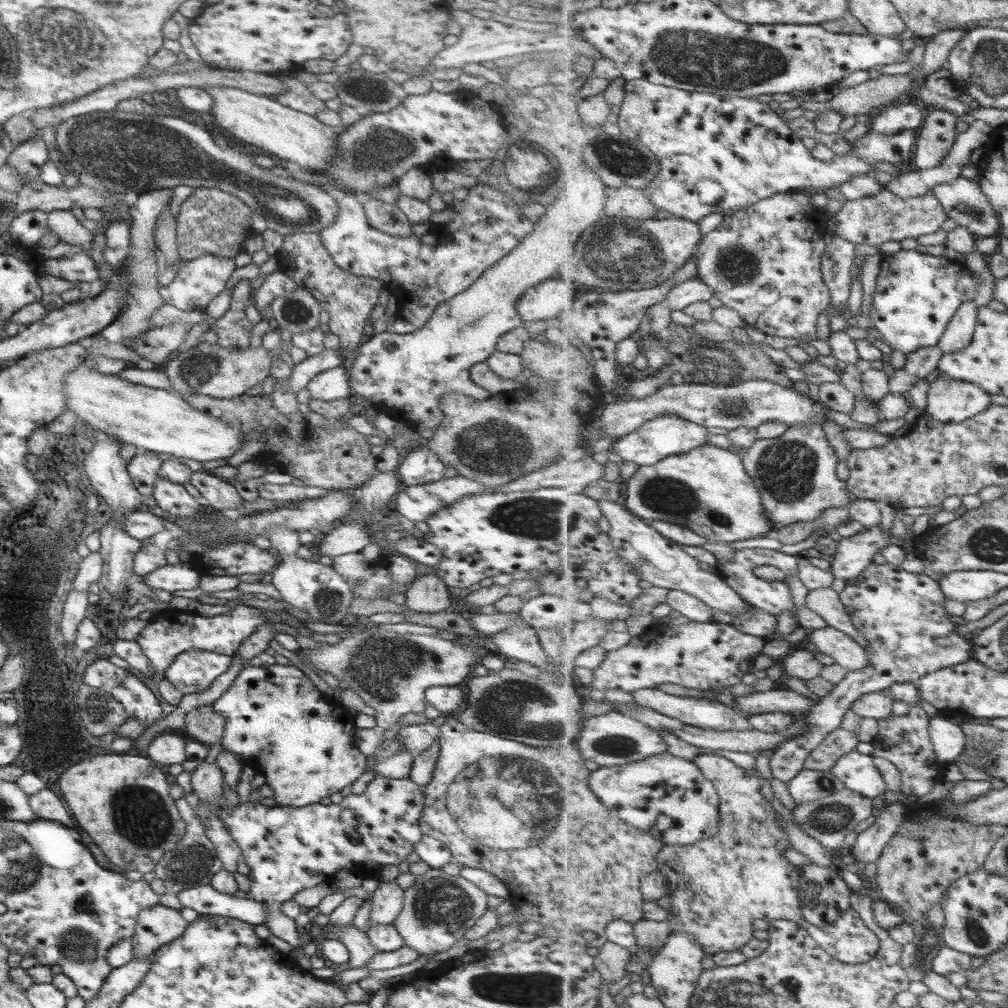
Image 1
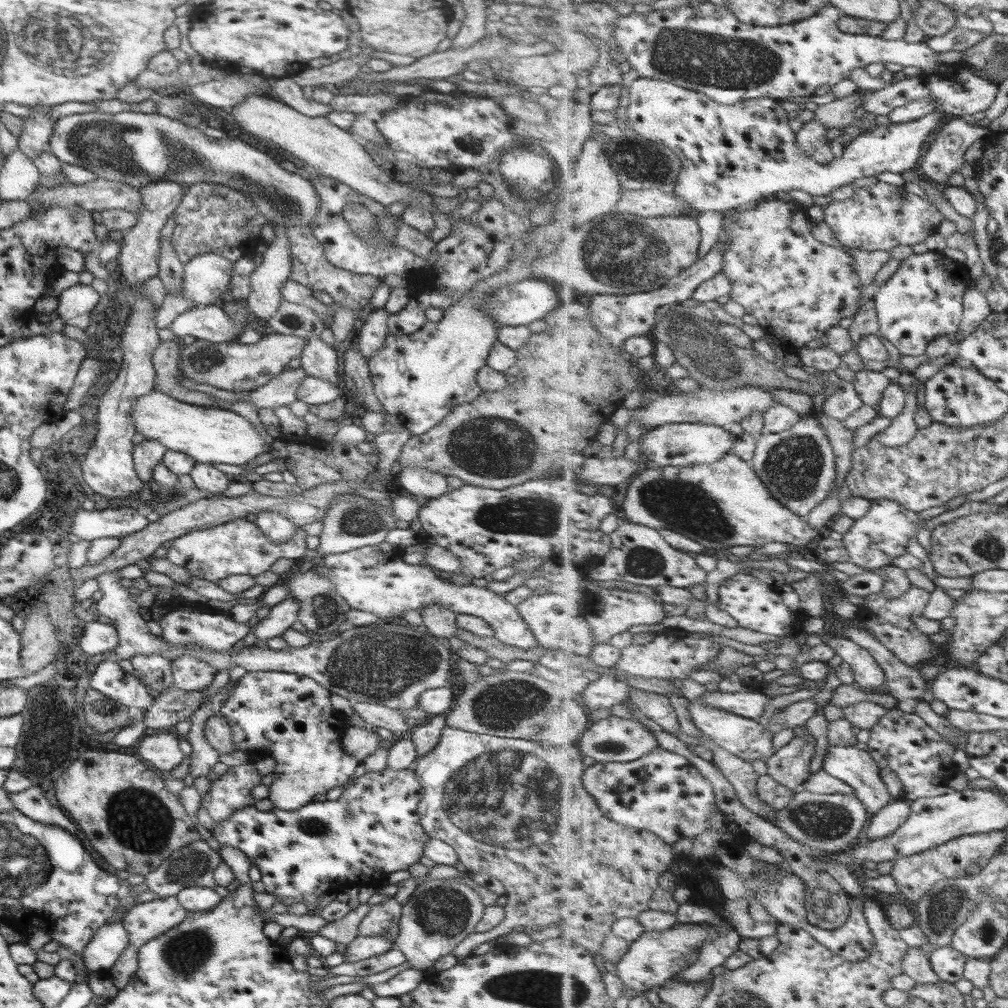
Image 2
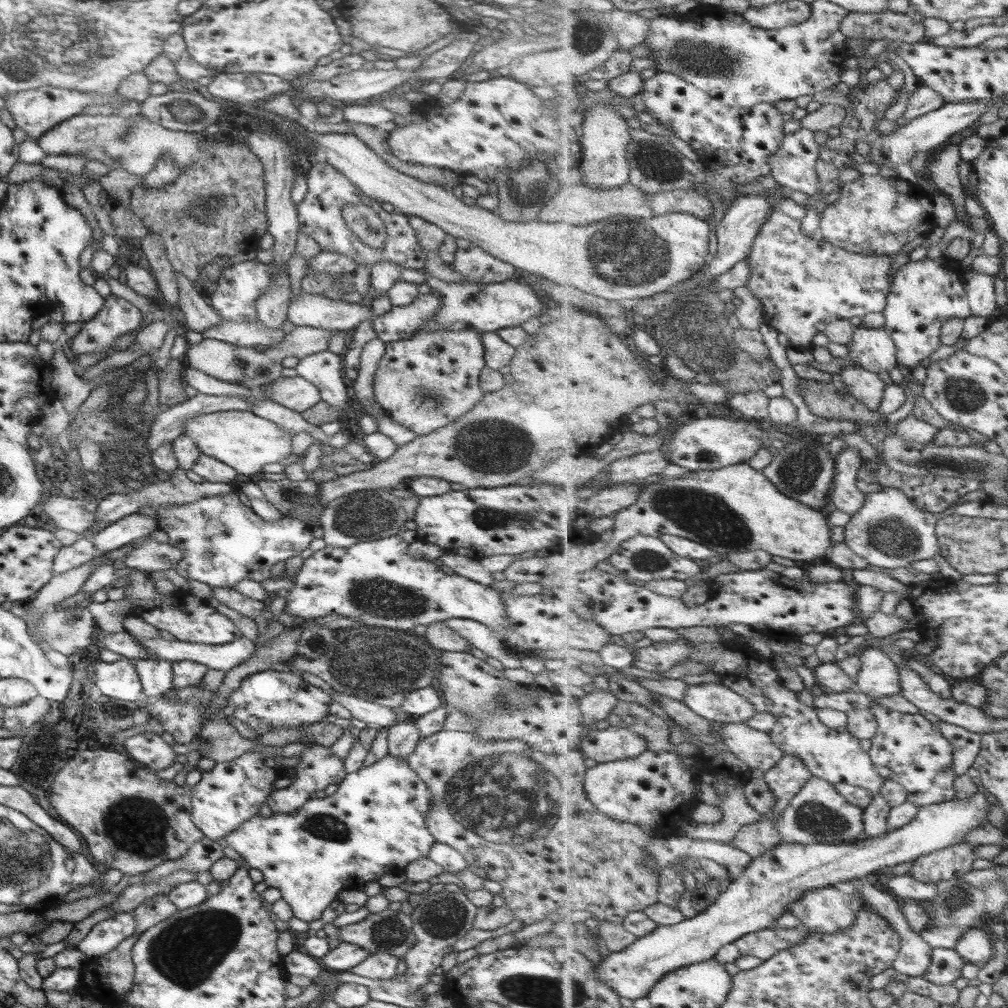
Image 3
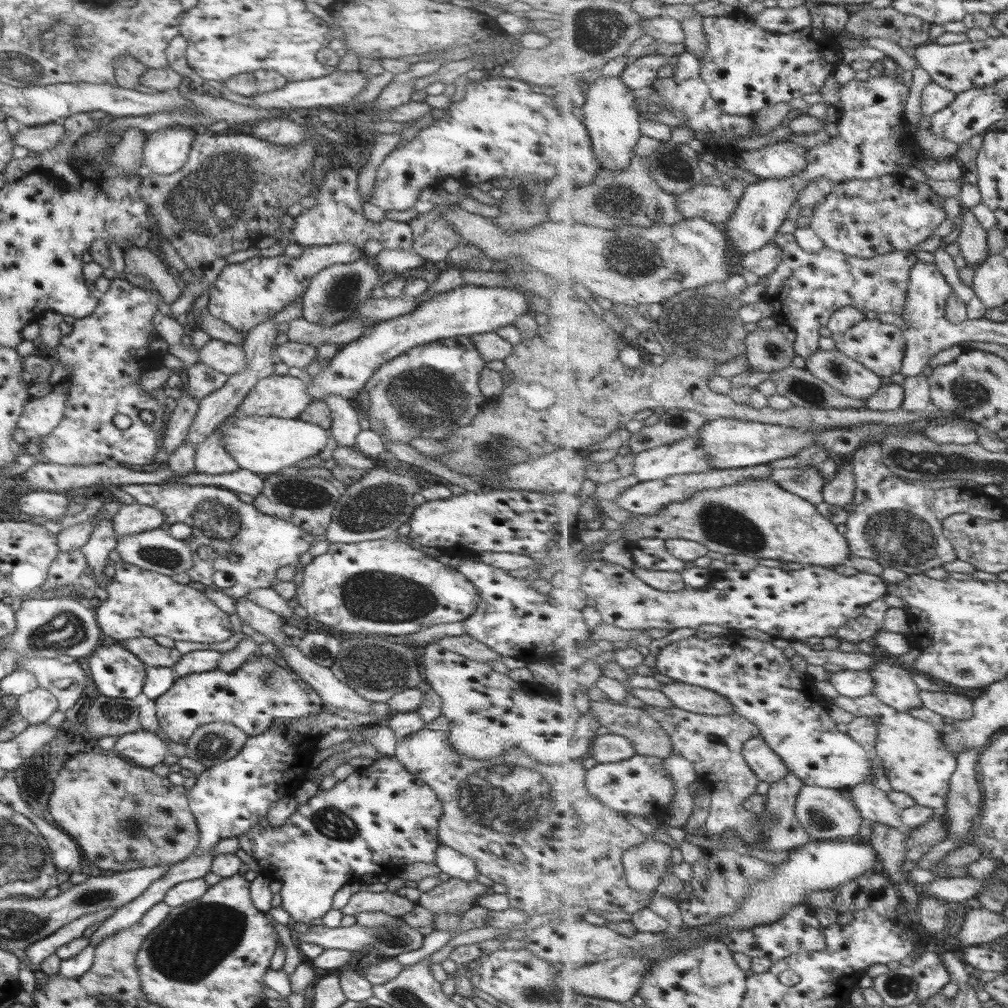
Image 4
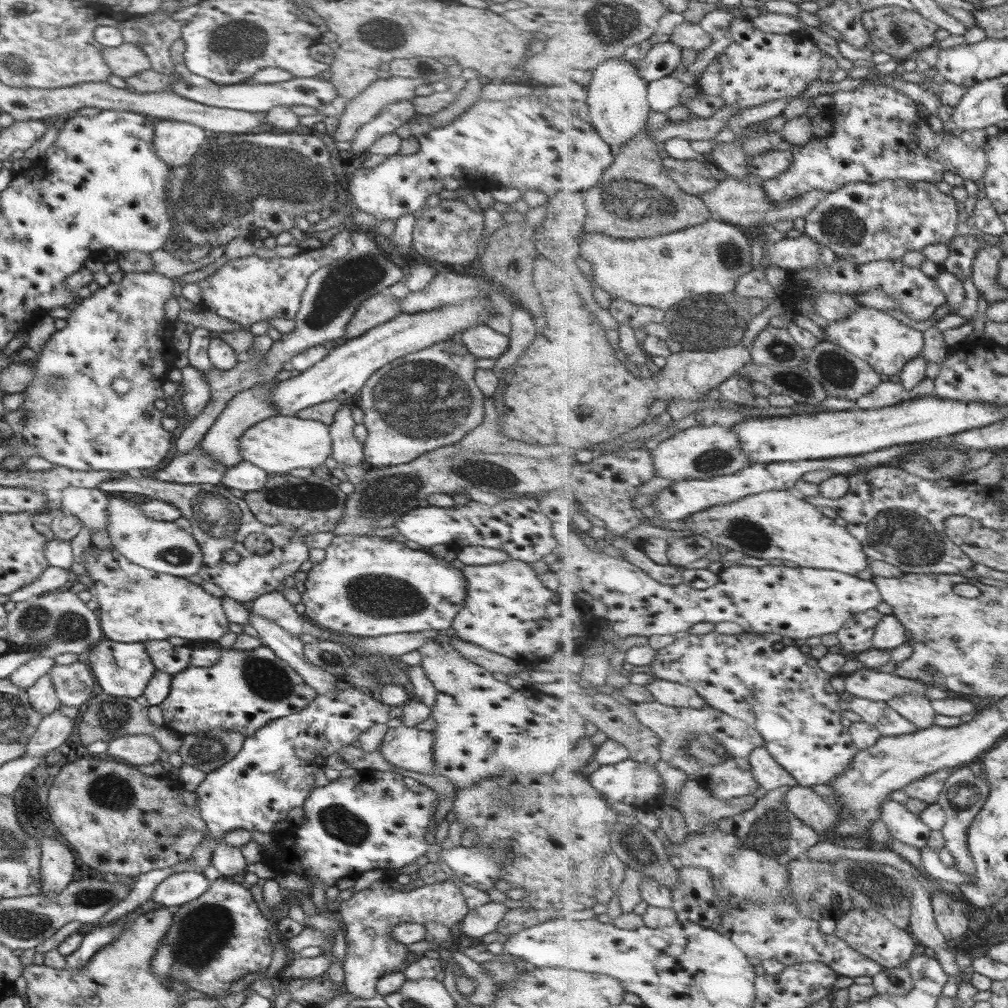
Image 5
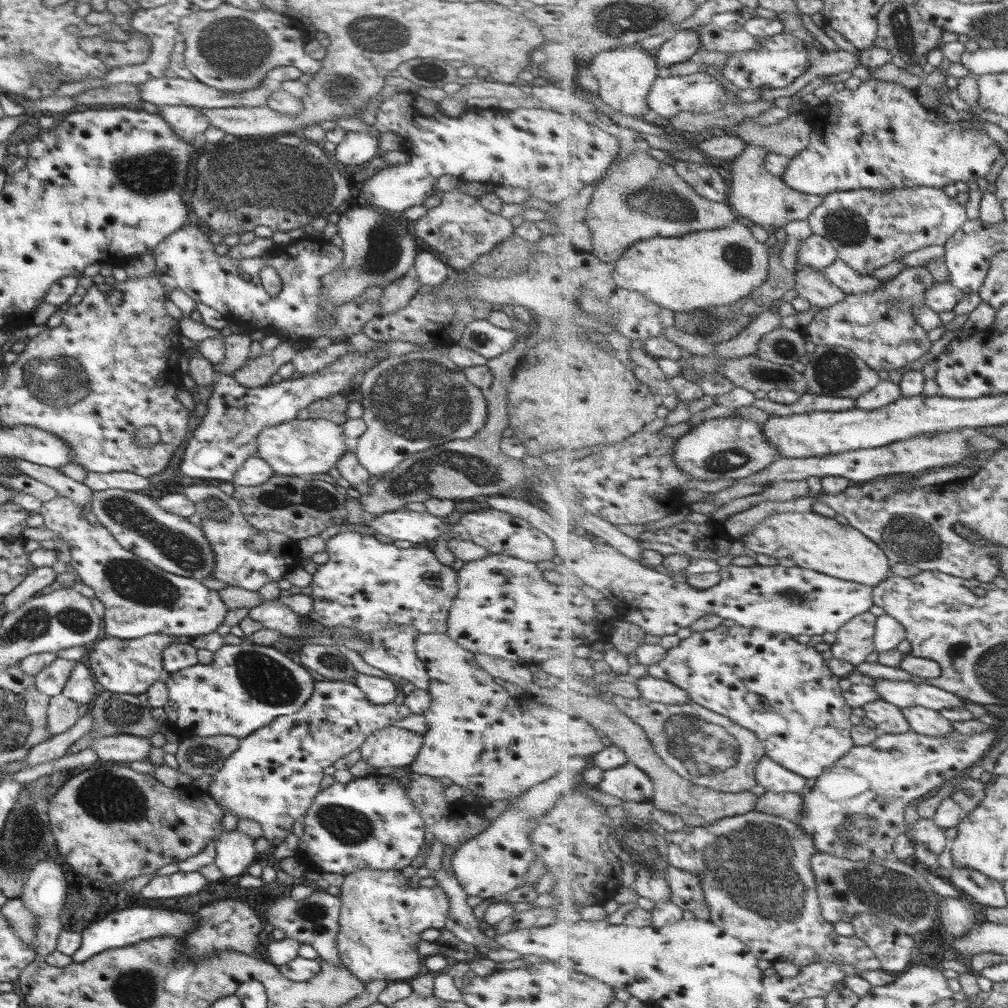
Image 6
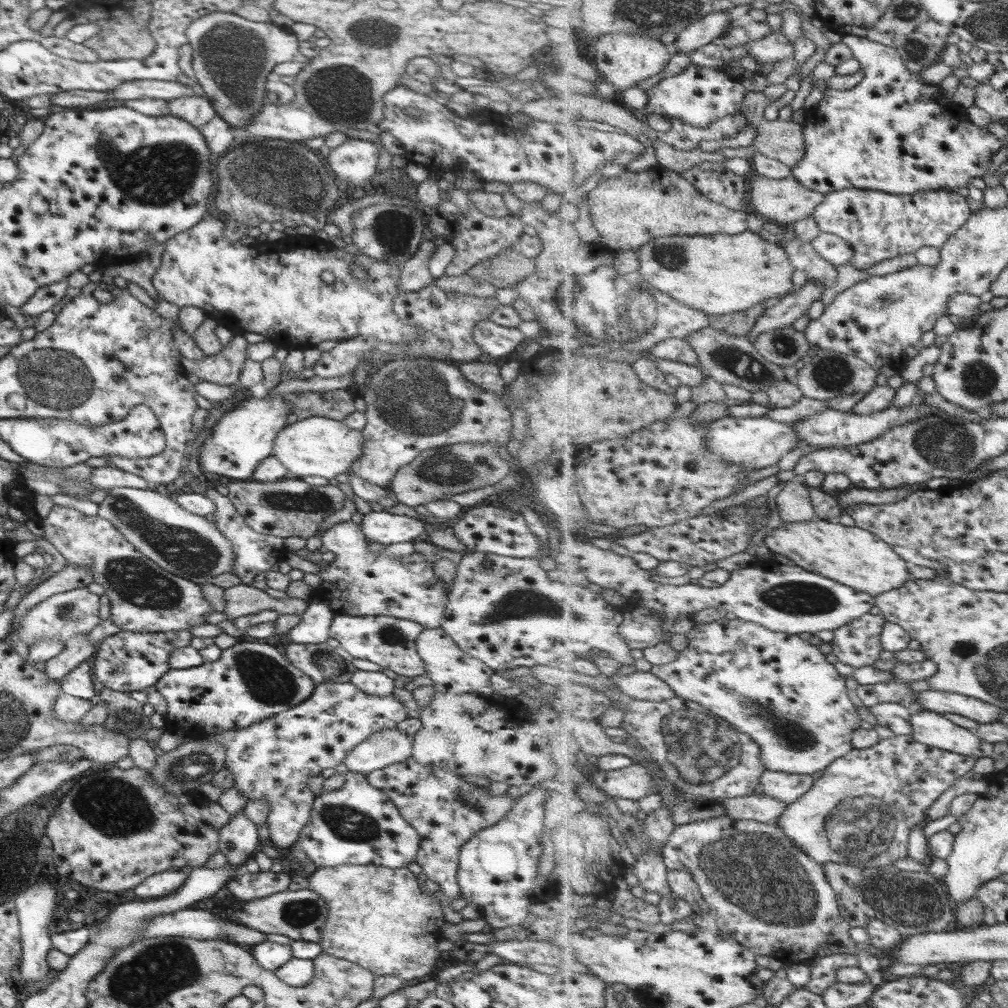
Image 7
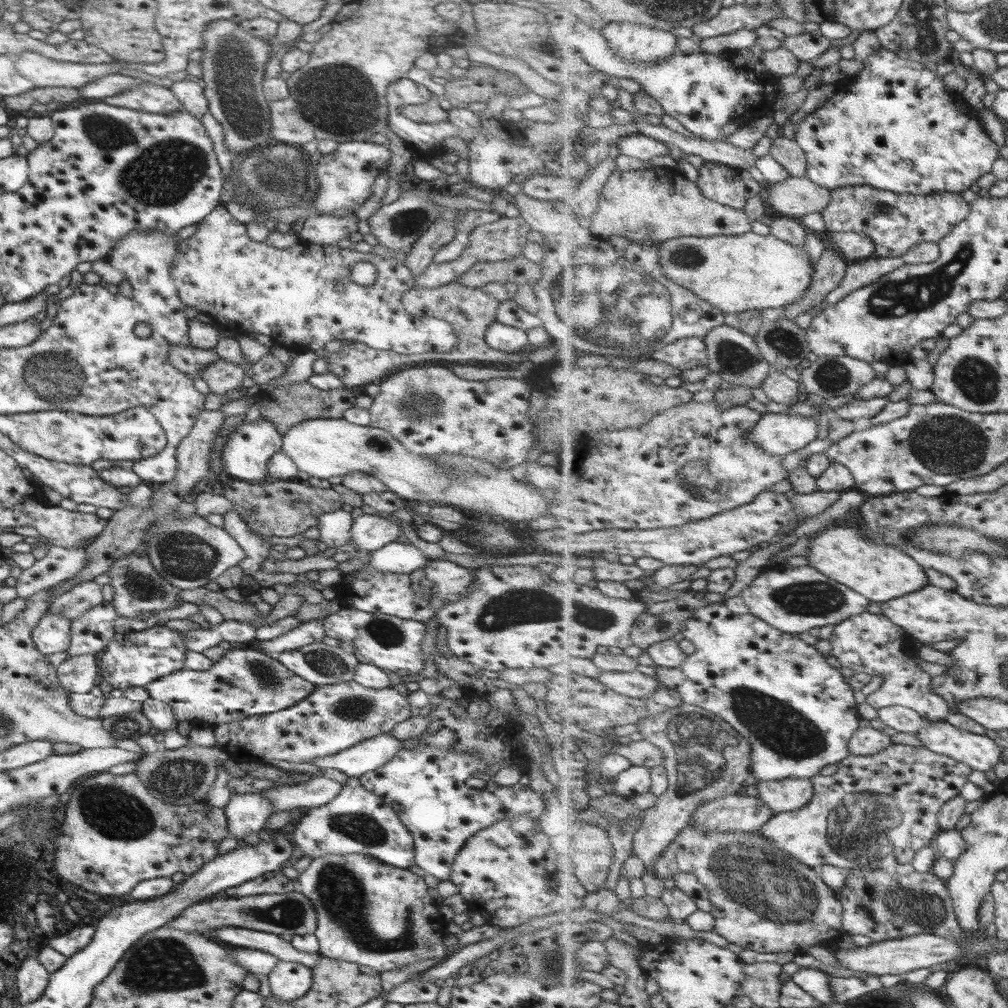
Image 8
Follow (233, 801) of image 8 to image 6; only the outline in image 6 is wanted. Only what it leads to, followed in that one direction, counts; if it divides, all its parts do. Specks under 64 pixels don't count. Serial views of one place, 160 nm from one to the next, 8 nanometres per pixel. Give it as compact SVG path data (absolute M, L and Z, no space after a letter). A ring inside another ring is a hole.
M239 829L223 830L214 842L214 864L223 877L244 875L257 853L253 839Z

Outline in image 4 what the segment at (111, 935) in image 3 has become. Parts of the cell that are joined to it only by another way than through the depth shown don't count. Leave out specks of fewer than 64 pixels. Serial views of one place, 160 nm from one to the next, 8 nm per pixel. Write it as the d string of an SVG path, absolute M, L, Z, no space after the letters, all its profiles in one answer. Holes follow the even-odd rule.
M329 705L324 707L327 708L327 712L321 706L320 711L293 719L287 726L279 725L273 730L249 737L239 754L229 758L229 761L205 769L195 778L195 786L186 794L189 811L199 831L195 850L182 862L169 866L169 870L161 878L153 880L141 895L120 906L102 921L100 927L88 938L89 945L95 947L110 934L129 928L151 906L161 902L165 892L175 884L203 879L210 872L214 844L224 838L239 837L241 833L258 826L259 818L266 816L273 803L281 797L293 795L293 792L307 780L305 774L310 768L310 758L315 752L315 745L330 730L347 730L347 726L370 727L379 722L371 706L369 711L364 713L349 712Z

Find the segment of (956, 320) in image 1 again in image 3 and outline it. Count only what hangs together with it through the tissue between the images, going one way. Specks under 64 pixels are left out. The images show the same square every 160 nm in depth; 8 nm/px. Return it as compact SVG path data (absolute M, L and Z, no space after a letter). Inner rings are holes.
M971 269L963 275L963 280L972 315L989 320L997 312L995 310L1001 308L995 292L995 278Z

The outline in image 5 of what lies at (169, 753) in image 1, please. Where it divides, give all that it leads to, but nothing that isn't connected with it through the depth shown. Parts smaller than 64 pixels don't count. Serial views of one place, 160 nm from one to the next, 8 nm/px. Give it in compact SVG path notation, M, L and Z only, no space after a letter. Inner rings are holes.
M125 735L107 742L104 757L137 767L155 763L159 752L161 748L151 736Z

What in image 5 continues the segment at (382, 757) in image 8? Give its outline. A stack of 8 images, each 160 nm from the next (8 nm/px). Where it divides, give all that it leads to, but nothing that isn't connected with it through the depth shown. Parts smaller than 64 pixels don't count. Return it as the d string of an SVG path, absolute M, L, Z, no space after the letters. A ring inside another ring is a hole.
M416 726L389 727L378 746L389 765L423 775L439 776L433 767L433 736Z

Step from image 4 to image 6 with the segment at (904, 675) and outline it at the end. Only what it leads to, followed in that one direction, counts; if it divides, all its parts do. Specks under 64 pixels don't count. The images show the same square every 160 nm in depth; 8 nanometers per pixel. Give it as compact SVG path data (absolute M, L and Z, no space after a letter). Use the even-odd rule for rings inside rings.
M924 706L903 708L904 715L910 722L911 729L917 734L927 736L951 736L956 732L954 724L938 710Z

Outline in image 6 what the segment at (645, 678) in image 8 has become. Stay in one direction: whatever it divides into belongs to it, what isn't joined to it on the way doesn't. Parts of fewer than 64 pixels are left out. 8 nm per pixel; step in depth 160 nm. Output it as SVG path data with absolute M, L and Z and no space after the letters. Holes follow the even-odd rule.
M647 675L635 680L641 697L662 703L686 703L692 700L690 694L680 686L667 680Z

